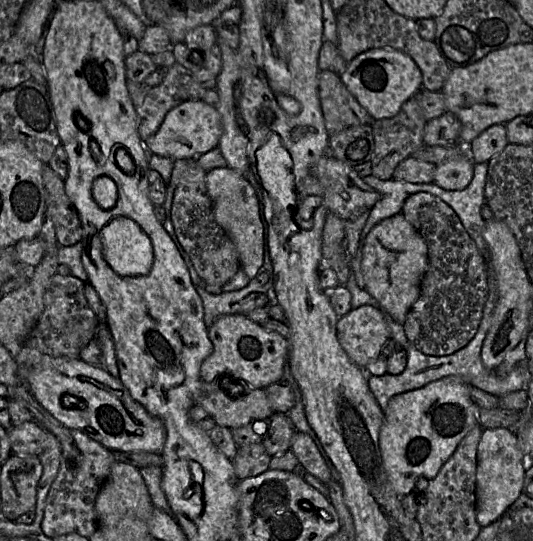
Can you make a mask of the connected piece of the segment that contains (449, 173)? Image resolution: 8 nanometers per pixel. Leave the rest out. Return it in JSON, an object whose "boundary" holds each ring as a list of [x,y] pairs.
{"boundary":[[[459,142],[456,145],[466,155],[463,158],[448,161],[437,166],[434,184],[446,191],[462,191],[466,189],[474,176],[473,154],[471,143]]]}

